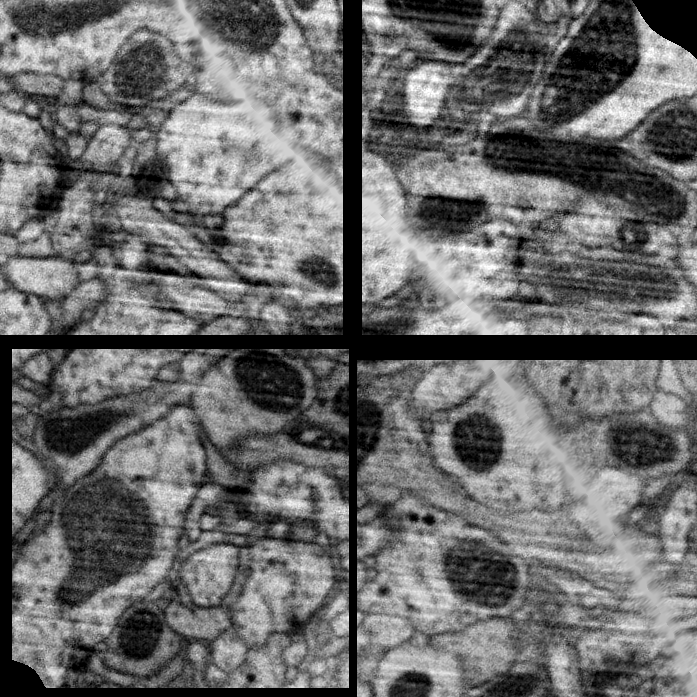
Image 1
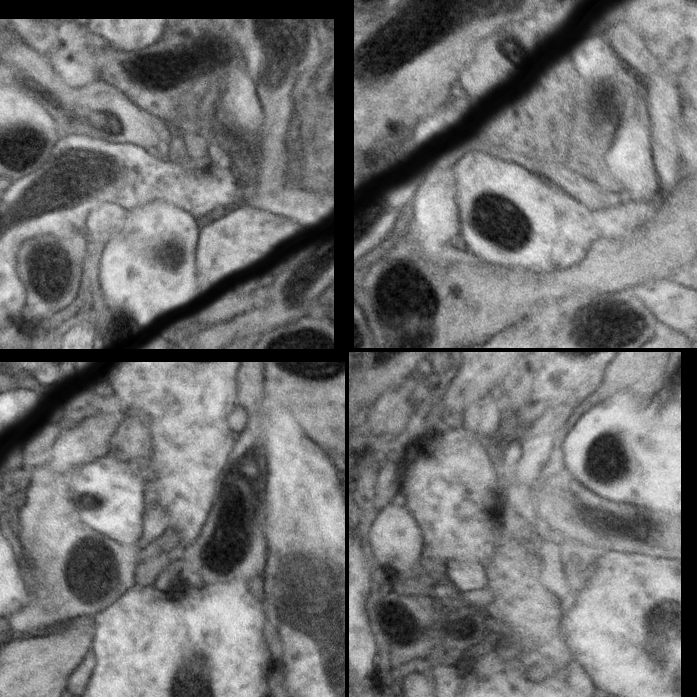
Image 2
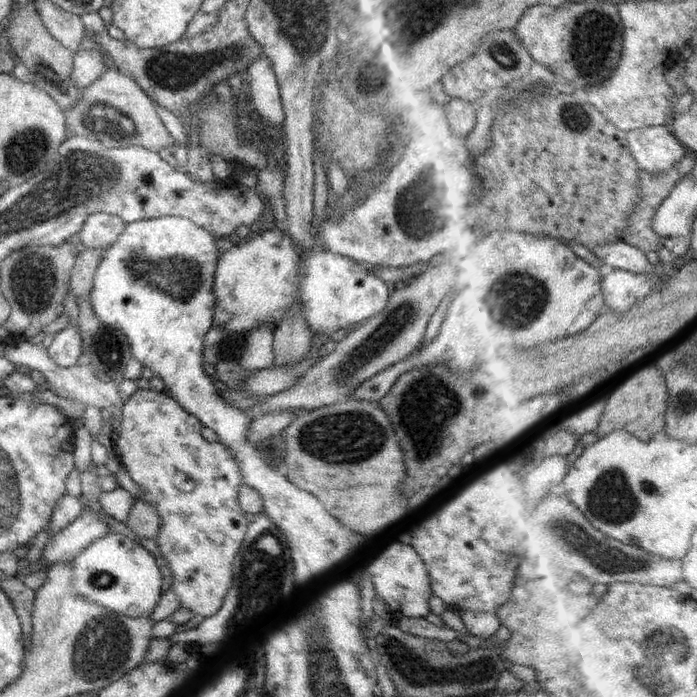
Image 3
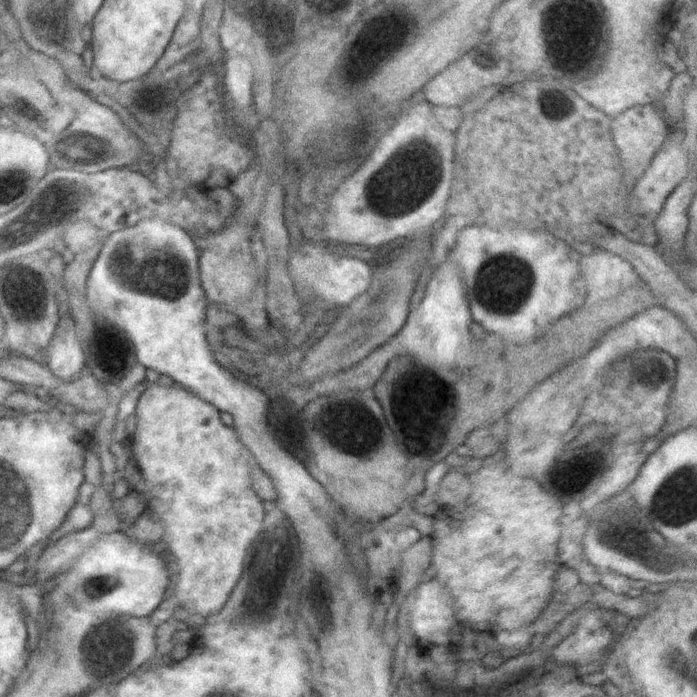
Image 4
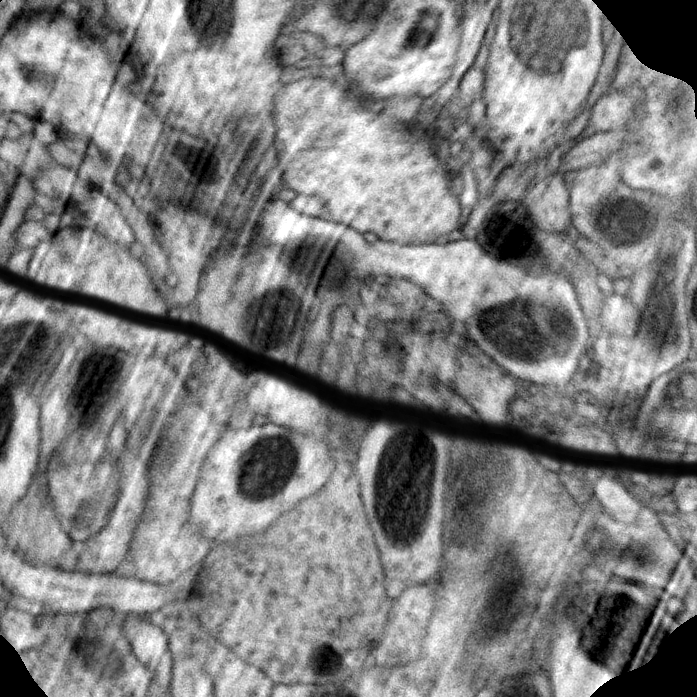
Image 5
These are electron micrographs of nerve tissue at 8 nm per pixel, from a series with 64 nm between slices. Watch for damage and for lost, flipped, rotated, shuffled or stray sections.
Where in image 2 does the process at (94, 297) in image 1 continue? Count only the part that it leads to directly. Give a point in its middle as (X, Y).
(132, 436)

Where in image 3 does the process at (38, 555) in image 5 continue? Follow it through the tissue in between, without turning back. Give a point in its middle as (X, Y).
(639, 404)

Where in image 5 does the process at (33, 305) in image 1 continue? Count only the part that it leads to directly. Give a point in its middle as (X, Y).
(414, 51)

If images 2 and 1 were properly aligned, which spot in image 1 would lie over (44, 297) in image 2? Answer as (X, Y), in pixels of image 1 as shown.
(119, 82)

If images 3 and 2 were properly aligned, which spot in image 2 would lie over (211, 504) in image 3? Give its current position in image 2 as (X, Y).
(197, 423)

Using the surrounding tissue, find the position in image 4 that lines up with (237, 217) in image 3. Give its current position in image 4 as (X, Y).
(211, 217)

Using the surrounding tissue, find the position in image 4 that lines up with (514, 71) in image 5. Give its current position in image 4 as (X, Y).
(42, 495)

